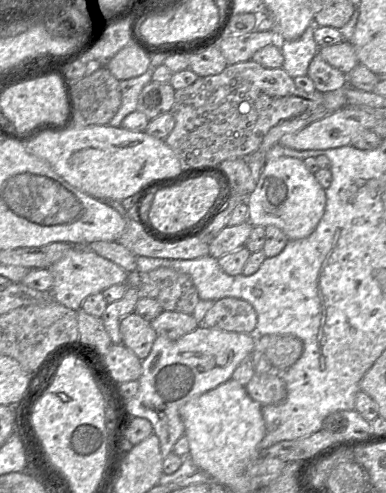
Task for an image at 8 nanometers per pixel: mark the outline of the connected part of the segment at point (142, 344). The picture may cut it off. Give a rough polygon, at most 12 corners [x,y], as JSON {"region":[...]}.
{"region":[[135,312],[120,321],[122,344],[141,360],[158,336]]}

